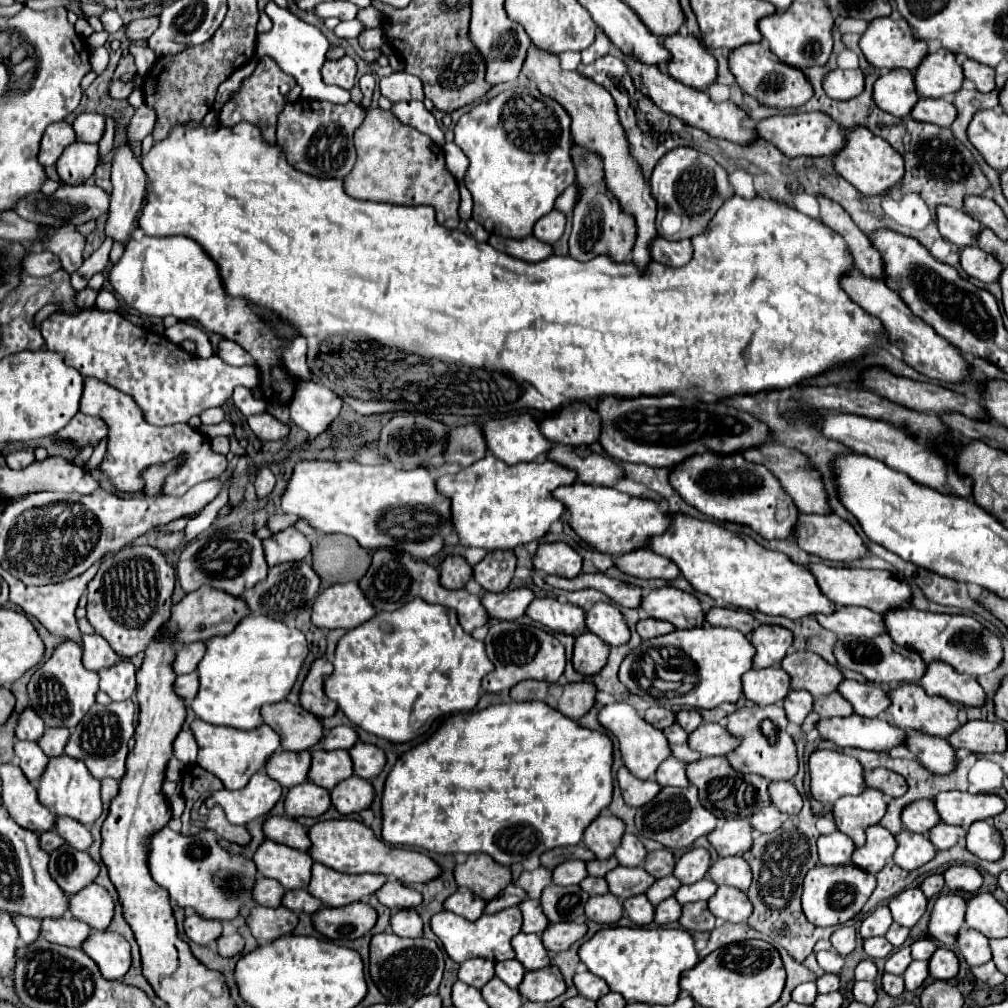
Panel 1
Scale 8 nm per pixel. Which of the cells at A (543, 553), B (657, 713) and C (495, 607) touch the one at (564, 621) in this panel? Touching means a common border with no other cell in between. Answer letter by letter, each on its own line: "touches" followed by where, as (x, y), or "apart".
A: apart
B: apart
C: touches (528, 606)

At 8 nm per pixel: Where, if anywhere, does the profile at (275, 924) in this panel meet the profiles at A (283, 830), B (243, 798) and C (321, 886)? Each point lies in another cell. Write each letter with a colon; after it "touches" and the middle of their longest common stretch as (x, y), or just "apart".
A: apart
B: apart
C: apart

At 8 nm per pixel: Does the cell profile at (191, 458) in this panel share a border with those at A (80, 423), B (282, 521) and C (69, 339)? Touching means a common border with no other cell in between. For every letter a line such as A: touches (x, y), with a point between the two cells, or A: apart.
A: touches (99, 419)
B: apart
C: touches (134, 402)

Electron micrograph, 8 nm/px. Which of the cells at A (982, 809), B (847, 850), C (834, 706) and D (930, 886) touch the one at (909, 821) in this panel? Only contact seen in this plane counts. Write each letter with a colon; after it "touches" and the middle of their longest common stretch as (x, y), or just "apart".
A: touches (937, 810)
B: apart
C: apart
D: apart

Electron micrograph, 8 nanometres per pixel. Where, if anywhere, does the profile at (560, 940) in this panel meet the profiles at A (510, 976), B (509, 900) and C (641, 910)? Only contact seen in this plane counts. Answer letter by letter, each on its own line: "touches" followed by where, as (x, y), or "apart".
A: apart
B: apart
C: apart

